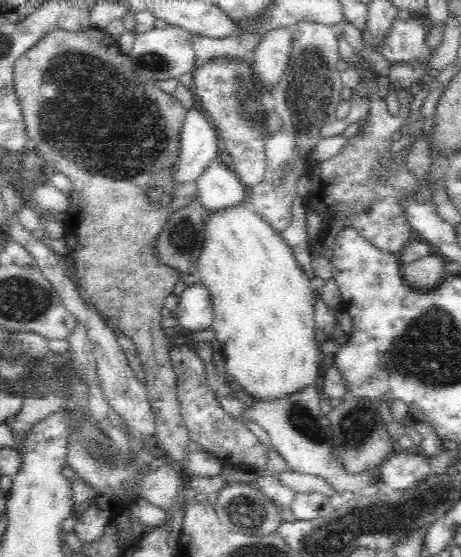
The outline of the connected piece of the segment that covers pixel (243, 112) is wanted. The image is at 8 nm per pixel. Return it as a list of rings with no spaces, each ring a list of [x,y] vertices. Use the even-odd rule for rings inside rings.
[[[253,52],[245,59],[235,57],[214,57],[207,60],[201,67],[194,71],[192,91],[199,96],[203,113],[210,124],[221,135],[233,164],[231,168],[238,176],[241,184],[248,189],[259,184],[264,179],[267,164],[267,116],[272,110],[267,110],[261,100],[262,97],[271,94],[273,87],[261,87],[261,81],[255,78],[253,73]]]

